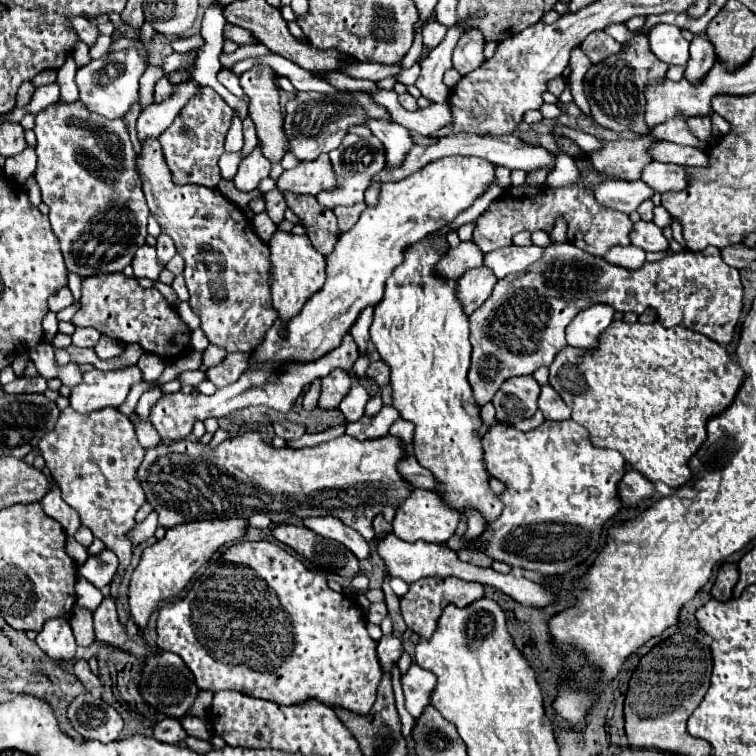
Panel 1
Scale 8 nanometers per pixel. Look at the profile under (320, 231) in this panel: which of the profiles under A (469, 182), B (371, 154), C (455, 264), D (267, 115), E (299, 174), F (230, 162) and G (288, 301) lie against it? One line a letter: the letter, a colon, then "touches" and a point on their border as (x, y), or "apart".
A: touches (334, 246)
B: touches (323, 204)
C: apart
D: apart
E: touches (300, 193)
F: apart
G: touches (314, 246)

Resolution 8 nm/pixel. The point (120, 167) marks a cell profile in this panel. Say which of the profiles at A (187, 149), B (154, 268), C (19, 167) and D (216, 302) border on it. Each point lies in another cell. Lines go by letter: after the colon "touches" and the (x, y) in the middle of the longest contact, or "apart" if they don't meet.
A: apart
B: touches (135, 253)
C: touches (36, 161)
D: touches (142, 186)

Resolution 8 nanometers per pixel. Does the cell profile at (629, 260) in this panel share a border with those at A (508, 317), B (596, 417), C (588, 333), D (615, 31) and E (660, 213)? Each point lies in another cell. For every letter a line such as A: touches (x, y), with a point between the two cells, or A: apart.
A: touches (622, 265)
B: apart
C: apart
D: apart
E: apart

